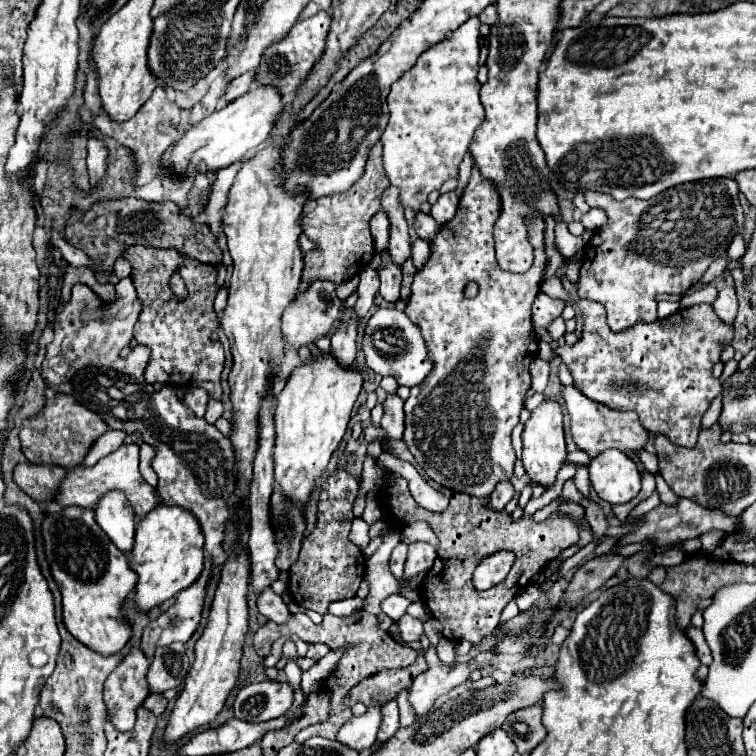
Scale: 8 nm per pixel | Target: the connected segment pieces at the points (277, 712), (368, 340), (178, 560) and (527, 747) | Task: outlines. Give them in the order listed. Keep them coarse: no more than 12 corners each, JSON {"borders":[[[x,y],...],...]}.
{"borders":[[[260,681],[240,689],[236,719],[262,723],[294,703],[286,681]],[[396,309],[366,323],[362,351],[378,375],[414,387],[432,371],[420,329]],[[178,505],[136,527],[130,567],[144,611],[204,569],[204,533]],[[542,707],[514,711],[502,729],[518,753],[530,753],[544,741]]]}

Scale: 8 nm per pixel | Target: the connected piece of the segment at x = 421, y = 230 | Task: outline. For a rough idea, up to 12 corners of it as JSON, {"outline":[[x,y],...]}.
{"outline":[[426,213],[416,215],[414,227],[418,237],[434,239],[440,231],[438,225]]}

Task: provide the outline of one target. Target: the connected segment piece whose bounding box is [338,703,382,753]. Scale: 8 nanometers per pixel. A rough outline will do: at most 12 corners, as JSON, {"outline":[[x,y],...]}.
{"outline":[[380,705],[346,721],[338,741],[366,751],[382,725]]}

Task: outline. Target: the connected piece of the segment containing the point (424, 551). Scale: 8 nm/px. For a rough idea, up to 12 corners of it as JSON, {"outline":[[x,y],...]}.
{"outline":[[410,543],[406,577],[428,571],[436,559],[430,543]]}

